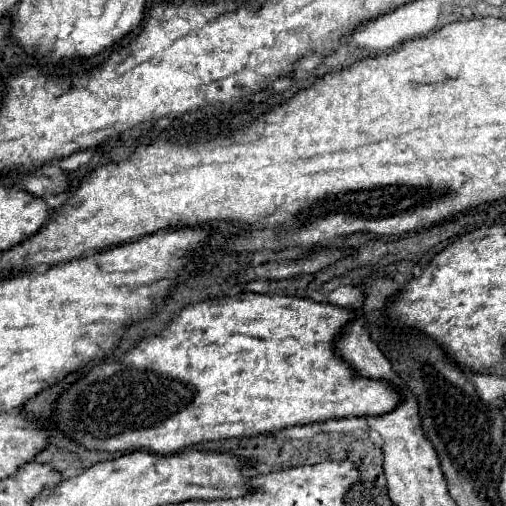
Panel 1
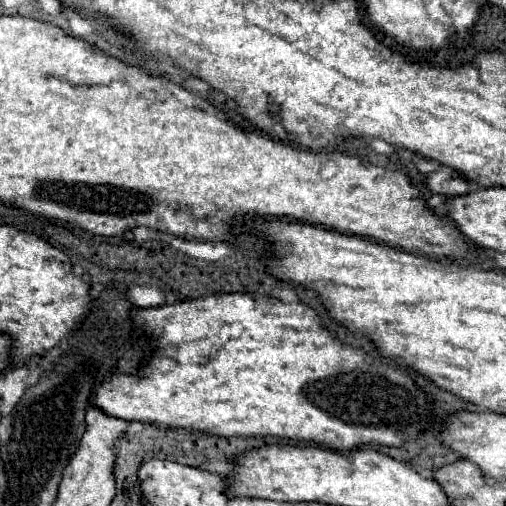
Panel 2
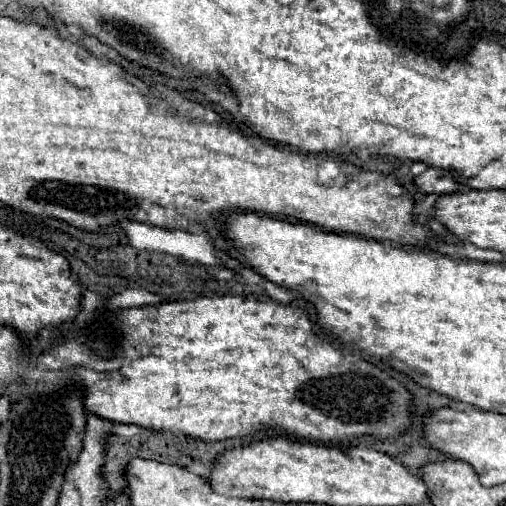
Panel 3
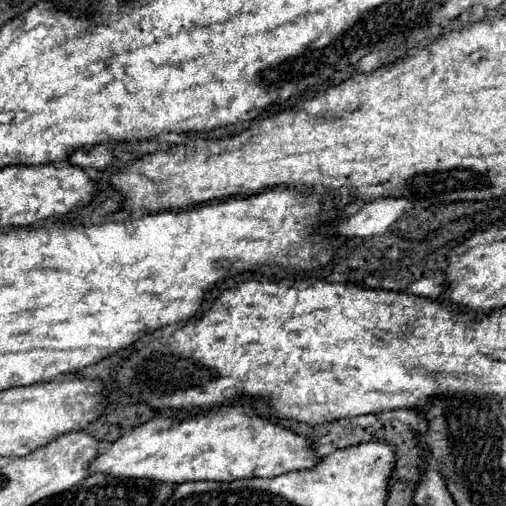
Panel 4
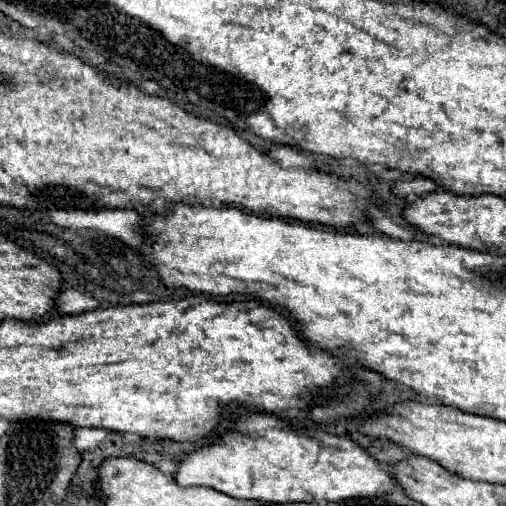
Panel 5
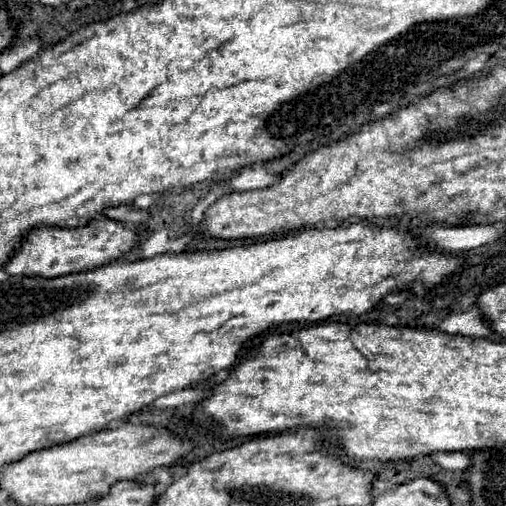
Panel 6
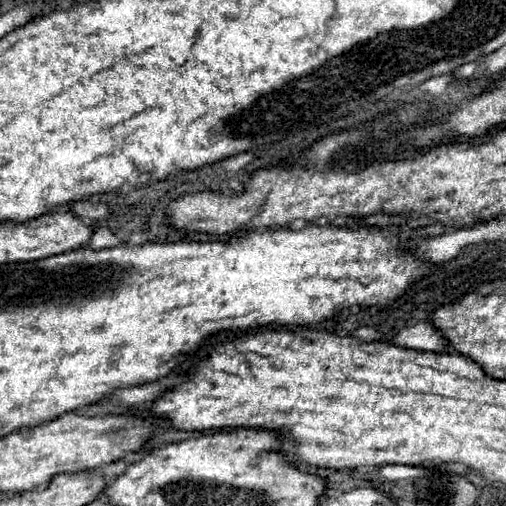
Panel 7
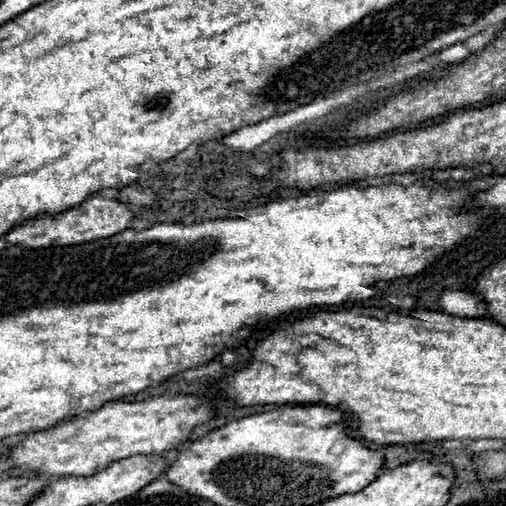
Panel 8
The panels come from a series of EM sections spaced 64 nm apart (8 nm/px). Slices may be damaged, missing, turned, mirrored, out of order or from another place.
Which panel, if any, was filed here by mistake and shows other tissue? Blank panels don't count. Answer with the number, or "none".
none

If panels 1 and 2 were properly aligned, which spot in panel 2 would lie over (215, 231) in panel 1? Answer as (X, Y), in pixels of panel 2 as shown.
(290, 231)

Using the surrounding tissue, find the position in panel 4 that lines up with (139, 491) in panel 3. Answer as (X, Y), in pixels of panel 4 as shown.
(368, 474)

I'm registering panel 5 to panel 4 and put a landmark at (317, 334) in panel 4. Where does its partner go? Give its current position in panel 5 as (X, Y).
(194, 352)

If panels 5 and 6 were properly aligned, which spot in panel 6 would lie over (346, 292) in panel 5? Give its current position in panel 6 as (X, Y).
(185, 317)

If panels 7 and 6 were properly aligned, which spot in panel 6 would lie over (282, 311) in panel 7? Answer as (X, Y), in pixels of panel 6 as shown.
(339, 306)

